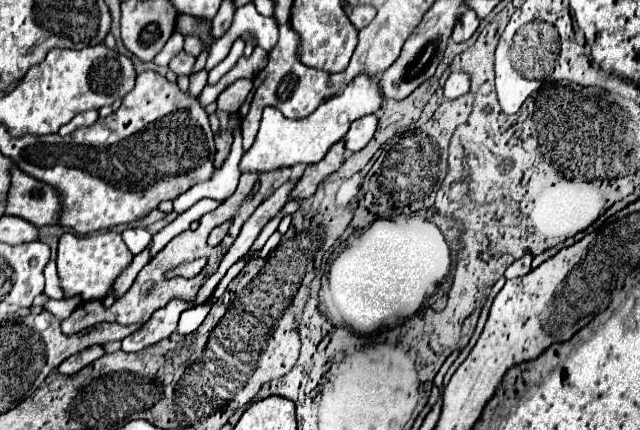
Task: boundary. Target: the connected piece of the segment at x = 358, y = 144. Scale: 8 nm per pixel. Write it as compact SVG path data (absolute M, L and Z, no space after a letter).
M370 114L370 116L366 116L366 118L358 120L358 122L354 122L354 124L350 126L348 134L344 136L344 140L346 140L346 150L348 150L348 152L362 150L362 148L370 142L370 138L374 136L376 126L378 126L378 118L376 118L374 114Z

